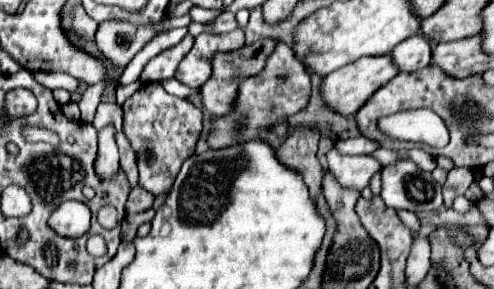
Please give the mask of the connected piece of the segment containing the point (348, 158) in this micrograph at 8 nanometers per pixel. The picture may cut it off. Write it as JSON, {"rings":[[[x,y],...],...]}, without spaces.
{"rings":[[[335,147],[327,151],[327,165],[343,187],[359,187],[359,191],[369,185],[373,173],[383,169],[371,155],[343,155]]]}

